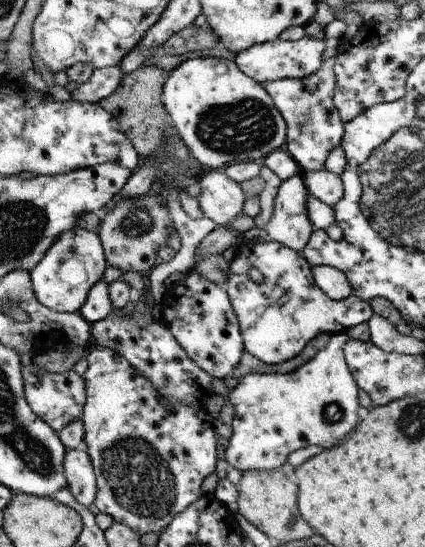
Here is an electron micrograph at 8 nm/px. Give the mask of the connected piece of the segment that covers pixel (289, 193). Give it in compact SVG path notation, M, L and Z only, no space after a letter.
M302 174L296 175L294 178L286 179L278 189L274 203L274 211L272 218L262 228L254 227L248 232L244 232L243 236L250 241L256 243L282 243L282 246L292 249L292 251L301 252L309 244L309 240L313 234L313 223L309 219L308 213L308 196L309 191L305 187L305 179Z

